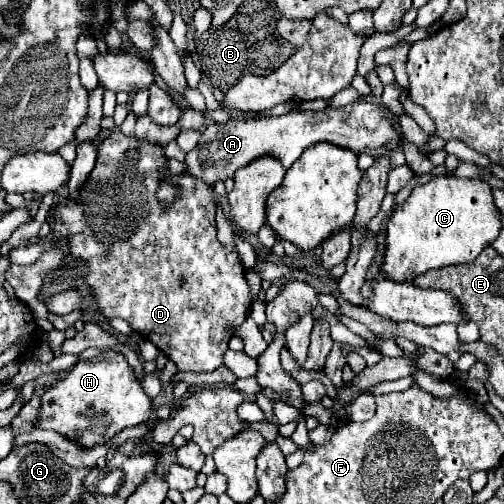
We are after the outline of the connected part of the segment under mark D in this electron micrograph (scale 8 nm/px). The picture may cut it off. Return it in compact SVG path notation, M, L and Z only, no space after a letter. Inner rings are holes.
M120 132L114 136L108 136L98 146L96 166L94 166L92 174L88 176L86 184L82 184L82 190L78 190L78 198L76 200L66 198L64 202L54 204L54 210L50 216L52 240L54 240L54 244L62 242L66 256L70 256L70 260L80 260L86 266L84 282L92 290L92 296L94 296L94 302L96 302L100 314L104 314L106 318L114 318L114 316L124 318L134 332L142 334L144 340L152 342L158 350L162 350L178 366L180 372L186 372L186 370L190 370L190 372L214 372L218 366L222 366L222 358L224 358L224 352L228 350L228 342L234 336L234 330L248 318L250 306L254 300L252 300L252 294L250 294L250 288L246 282L246 270L238 258L236 248L226 248L216 238L216 222L214 222L216 206L214 206L214 198L212 198L212 188L194 176L170 174L164 162L166 162L166 154L164 154L164 148L160 144L148 144L148 142L138 140L136 136L124 136ZM158 180L174 180L174 184L180 186L180 190L178 190L180 196L178 196L178 200L174 200L174 204L170 204L170 208L162 208L162 204L158 204L158 198L154 196L154 192L158 190Z

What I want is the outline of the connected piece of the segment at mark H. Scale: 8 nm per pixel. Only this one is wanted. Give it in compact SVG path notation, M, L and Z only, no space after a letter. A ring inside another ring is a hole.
M102 352L98 358L80 360L64 378L42 394L36 424L42 424L44 430L62 434L82 448L94 448L110 442L124 428L144 424L150 418L150 412L150 398L124 356L116 352Z

